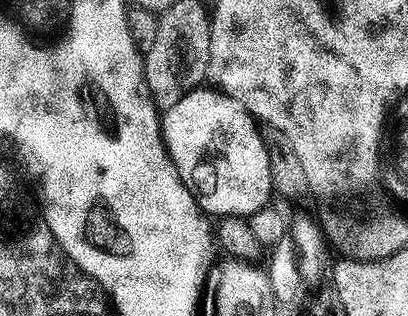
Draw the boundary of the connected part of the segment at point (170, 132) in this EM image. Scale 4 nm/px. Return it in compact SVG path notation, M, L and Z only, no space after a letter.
M196 90L188 92L185 99L178 106L164 111L162 113L161 131L163 133L163 141L169 149L172 156L177 158L179 166L179 177L186 180L187 189L195 195L195 201L201 205L204 212L208 214L250 214L256 212L259 207L268 203L267 195L272 195L271 175L269 174L269 166L267 165L267 155L265 154L265 142L261 139L261 128L258 123L253 122L253 117L249 110L245 110L241 106L241 102L229 100L227 96L218 90L210 90L211 92L203 92L204 90Z

